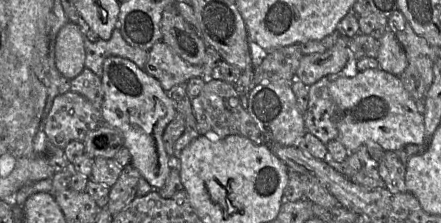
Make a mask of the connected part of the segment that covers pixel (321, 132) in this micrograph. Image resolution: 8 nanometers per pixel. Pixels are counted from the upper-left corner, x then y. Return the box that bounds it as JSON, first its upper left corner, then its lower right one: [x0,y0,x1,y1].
[304,58,359,145]

